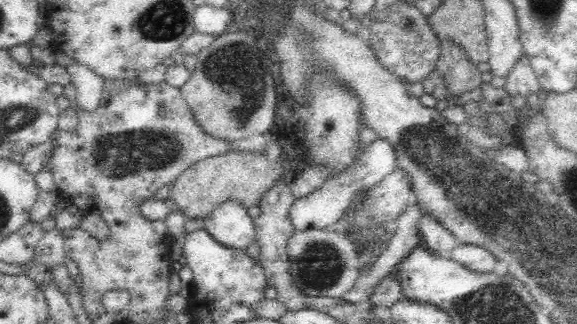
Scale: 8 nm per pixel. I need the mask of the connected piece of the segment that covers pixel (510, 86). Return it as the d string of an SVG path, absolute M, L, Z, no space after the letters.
M522 56L518 63L510 70L503 85L506 94L513 99L515 96L527 98L529 95L538 93L540 87L538 78L528 62L526 56Z

